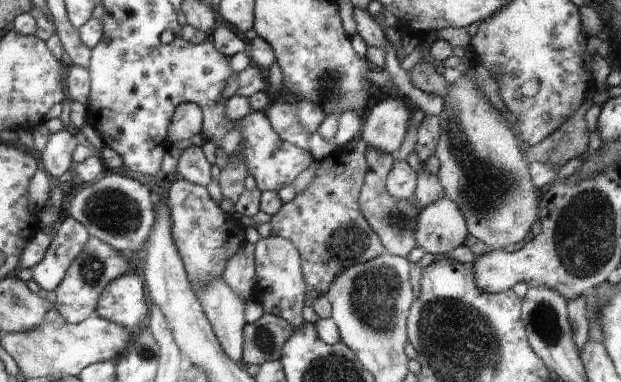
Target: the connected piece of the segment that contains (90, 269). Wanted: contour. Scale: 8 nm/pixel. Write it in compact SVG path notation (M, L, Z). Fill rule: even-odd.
M89 236L80 254L74 258L72 264L66 270L64 282L60 284L57 292L57 301L54 307L62 314L61 318L72 324L86 321L94 310L98 309L99 297L103 290L110 285L116 277L122 277L128 270L128 262L124 256L108 243L102 242L96 236Z

